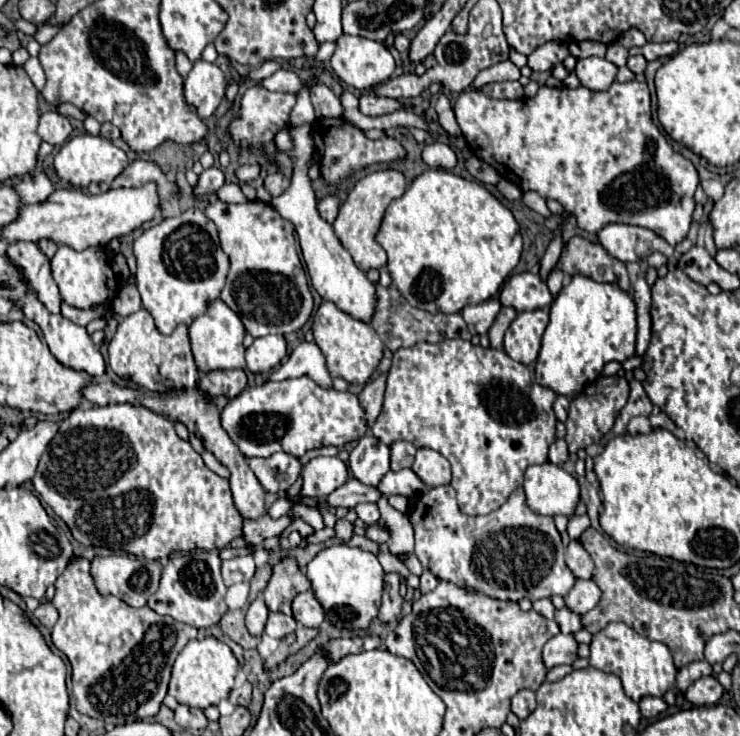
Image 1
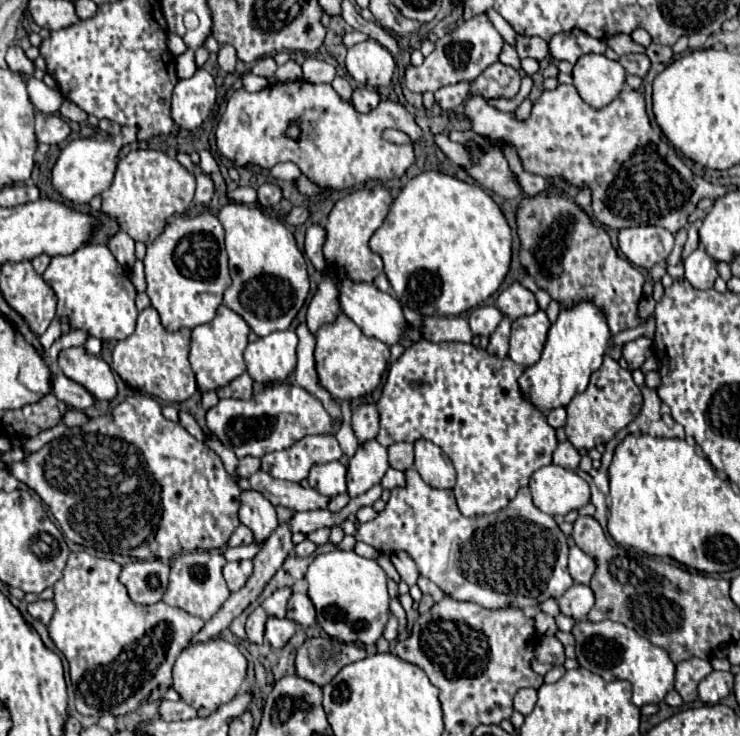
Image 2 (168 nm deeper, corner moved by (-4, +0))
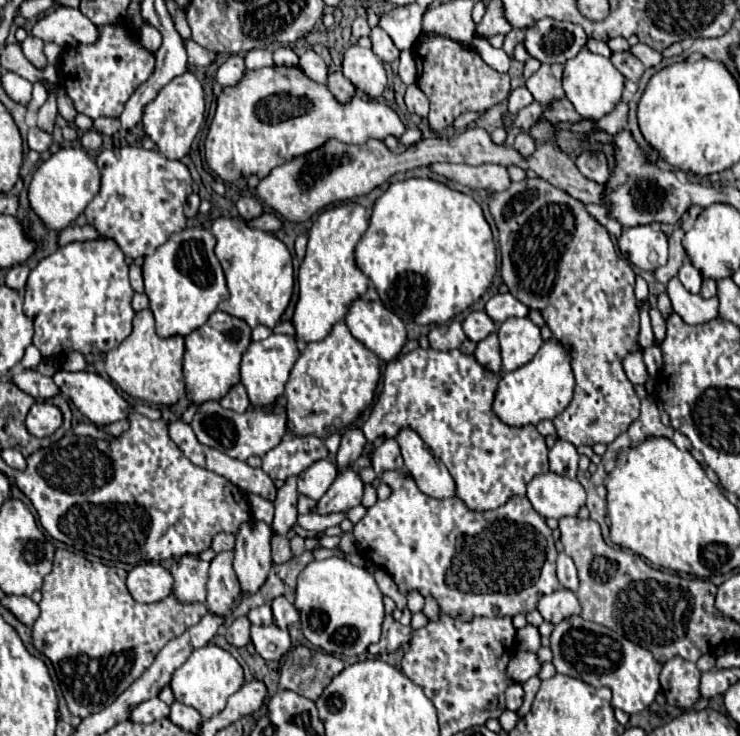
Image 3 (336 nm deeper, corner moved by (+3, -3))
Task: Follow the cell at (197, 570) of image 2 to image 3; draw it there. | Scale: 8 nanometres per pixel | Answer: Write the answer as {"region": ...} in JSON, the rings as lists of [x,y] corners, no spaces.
{"region":[[[183,556],[171,566],[171,574],[175,578],[173,594],[185,602],[205,602],[207,590],[207,570],[209,562],[203,562],[199,556]]]}

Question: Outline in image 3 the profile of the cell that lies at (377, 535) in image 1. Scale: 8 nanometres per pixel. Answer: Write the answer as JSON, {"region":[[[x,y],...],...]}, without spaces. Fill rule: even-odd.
{"region":[[[401,470],[385,472],[381,480],[391,486],[393,494],[387,500],[377,500],[375,506],[367,508],[367,514],[353,528],[353,536],[357,540],[359,554],[383,568],[393,578],[401,594],[409,594],[411,590],[417,590],[421,596],[429,594],[435,598],[443,614],[459,620],[473,620],[477,616],[495,618],[499,614],[527,614],[535,610],[541,596],[559,590],[559,580],[555,576],[557,550],[551,528],[545,524],[543,516],[533,510],[525,496],[515,496],[497,510],[475,512],[469,510],[459,498],[437,500],[423,494],[415,480]],[[451,546],[457,550],[453,558],[449,558]]]}

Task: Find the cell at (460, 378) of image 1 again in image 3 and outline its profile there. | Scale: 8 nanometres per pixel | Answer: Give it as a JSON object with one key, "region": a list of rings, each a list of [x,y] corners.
{"region":[[[417,348],[407,352],[395,362],[387,364],[385,378],[383,378],[383,392],[369,416],[363,424],[363,434],[367,444],[373,446],[379,436],[395,436],[401,426],[411,426],[421,440],[429,446],[435,458],[439,458],[447,470],[451,472],[457,484],[457,496],[473,510],[493,510],[503,506],[513,496],[525,496],[527,484],[549,470],[547,466],[547,446],[545,438],[535,430],[535,426],[525,428],[509,428],[501,424],[497,416],[493,416],[493,392],[497,390],[499,374],[493,374],[477,364],[473,356],[461,354],[459,350],[453,352],[437,352],[437,350],[423,350]]]}

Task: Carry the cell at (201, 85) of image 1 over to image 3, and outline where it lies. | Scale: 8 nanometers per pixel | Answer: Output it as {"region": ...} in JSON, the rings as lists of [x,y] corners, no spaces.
{"region":[[[185,72],[173,78],[167,86],[161,88],[157,98],[143,108],[143,130],[145,134],[157,144],[159,152],[169,160],[181,160],[195,140],[201,124],[205,122],[205,100],[203,100],[203,86],[195,74]]]}

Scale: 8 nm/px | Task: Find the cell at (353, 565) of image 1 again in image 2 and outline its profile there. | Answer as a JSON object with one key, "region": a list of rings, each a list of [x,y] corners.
{"region":[[[334,549],[318,555],[306,573],[308,597],[312,599],[322,629],[344,643],[376,643],[388,621],[388,591],[386,573],[374,561],[356,555],[354,551]]]}

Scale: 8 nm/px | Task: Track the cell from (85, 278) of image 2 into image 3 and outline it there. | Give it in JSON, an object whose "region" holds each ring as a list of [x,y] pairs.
{"region":[[[113,238],[71,242],[57,248],[31,270],[23,294],[23,312],[33,320],[35,328],[35,348],[39,348],[43,358],[57,358],[63,352],[99,354],[117,348],[131,334],[131,322],[135,316],[131,308],[133,294],[135,292],[129,284],[129,266],[125,264],[125,256]]]}

